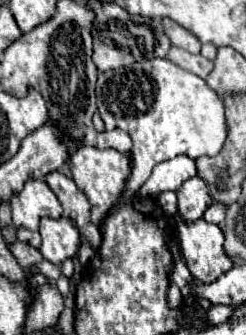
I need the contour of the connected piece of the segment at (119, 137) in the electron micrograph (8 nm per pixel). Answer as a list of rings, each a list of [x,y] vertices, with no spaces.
[[[123,130],[99,132],[95,146],[97,148],[113,148],[113,150],[119,150],[119,152],[131,152],[131,138]]]

